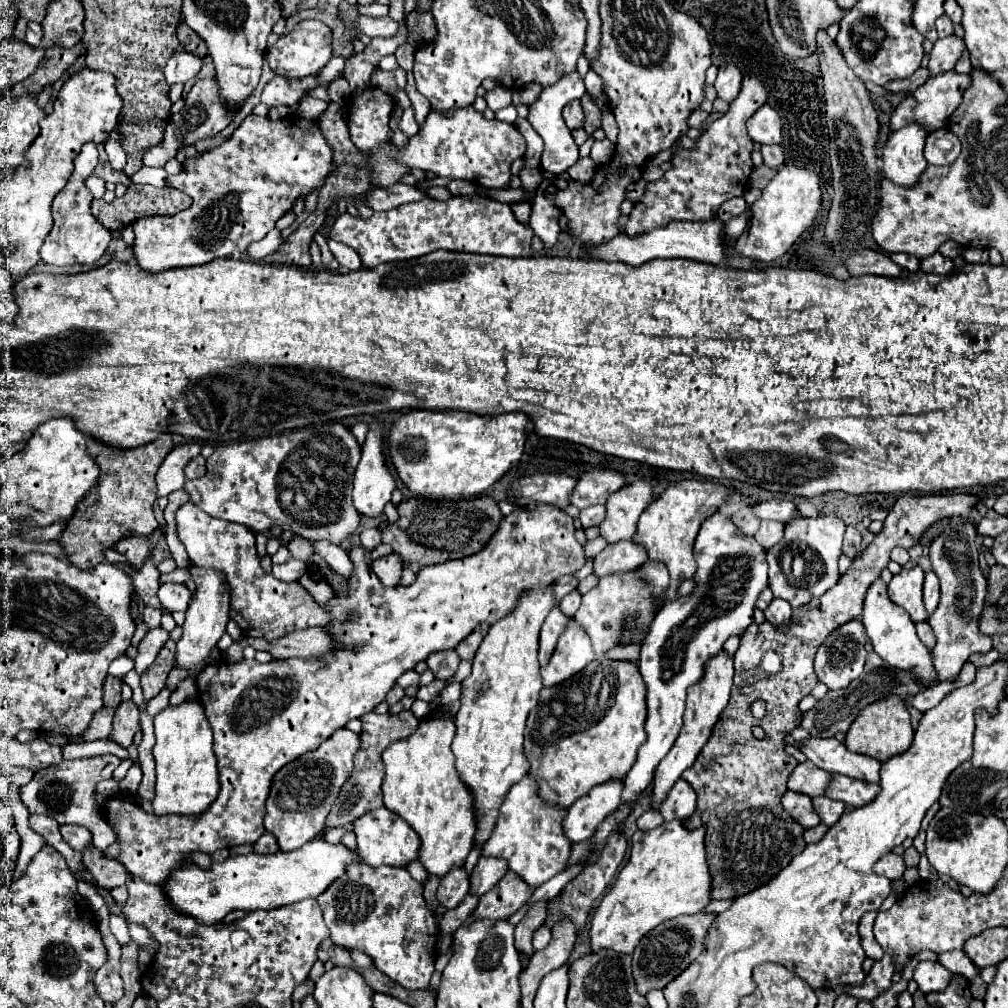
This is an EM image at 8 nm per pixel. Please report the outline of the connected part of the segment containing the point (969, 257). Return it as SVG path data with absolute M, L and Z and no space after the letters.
M964 248L962 260L964 262L988 262L988 250L984 250L984 248Z

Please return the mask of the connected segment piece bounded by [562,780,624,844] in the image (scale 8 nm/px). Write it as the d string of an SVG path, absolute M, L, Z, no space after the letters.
M610 780L578 798L568 808L566 820L562 820L566 840L570 840L572 844L588 840L596 826L618 808L622 788L622 780Z

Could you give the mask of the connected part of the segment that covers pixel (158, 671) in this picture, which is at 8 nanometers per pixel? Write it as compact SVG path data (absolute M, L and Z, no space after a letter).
M168 640L166 646L160 650L158 658L154 660L154 664L142 674L140 686L142 686L142 692L144 692L144 700L146 702L150 698L154 698L166 686L168 672L174 668L174 660L176 660L174 648L176 648L176 642L174 640Z

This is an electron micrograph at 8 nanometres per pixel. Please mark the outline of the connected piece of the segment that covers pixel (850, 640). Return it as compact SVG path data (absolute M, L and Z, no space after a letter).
M846 622L836 628L818 648L814 672L828 690L846 688L864 670L866 632L860 622Z

